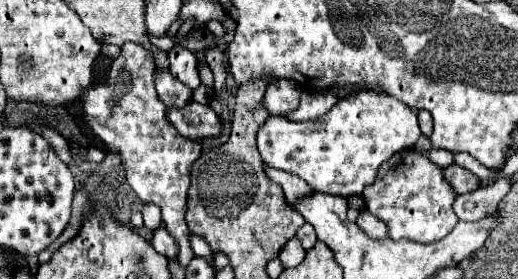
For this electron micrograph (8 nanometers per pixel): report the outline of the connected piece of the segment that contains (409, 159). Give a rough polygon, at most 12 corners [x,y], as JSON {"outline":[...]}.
{"outline":[[402,149],[366,185],[394,241],[432,243],[458,223],[456,191],[428,153]]}

